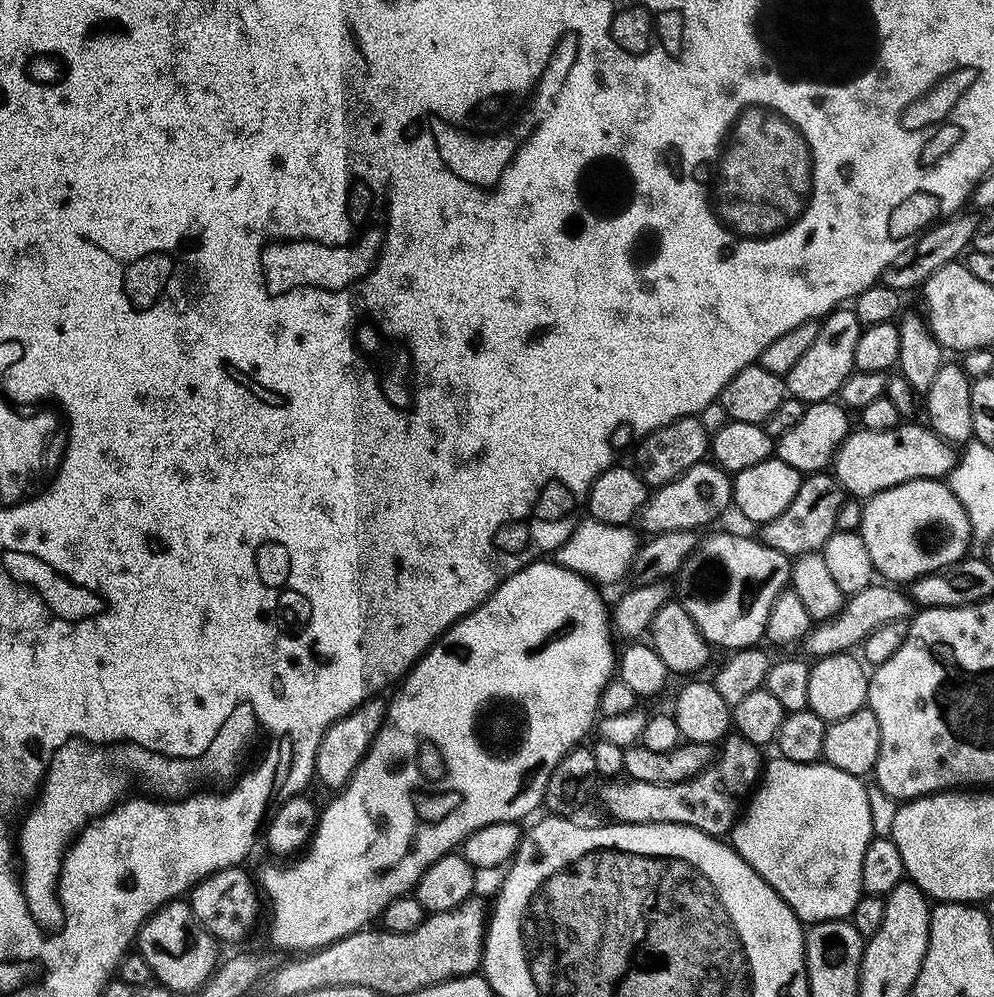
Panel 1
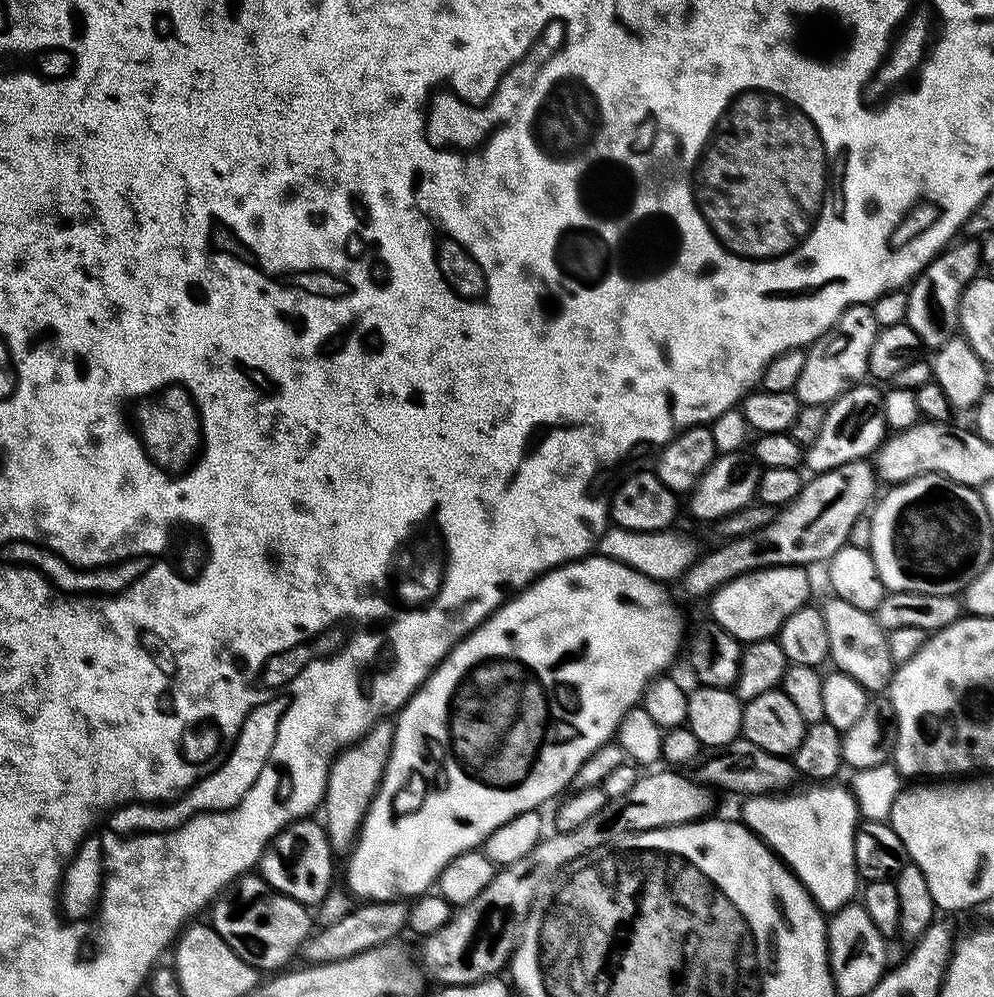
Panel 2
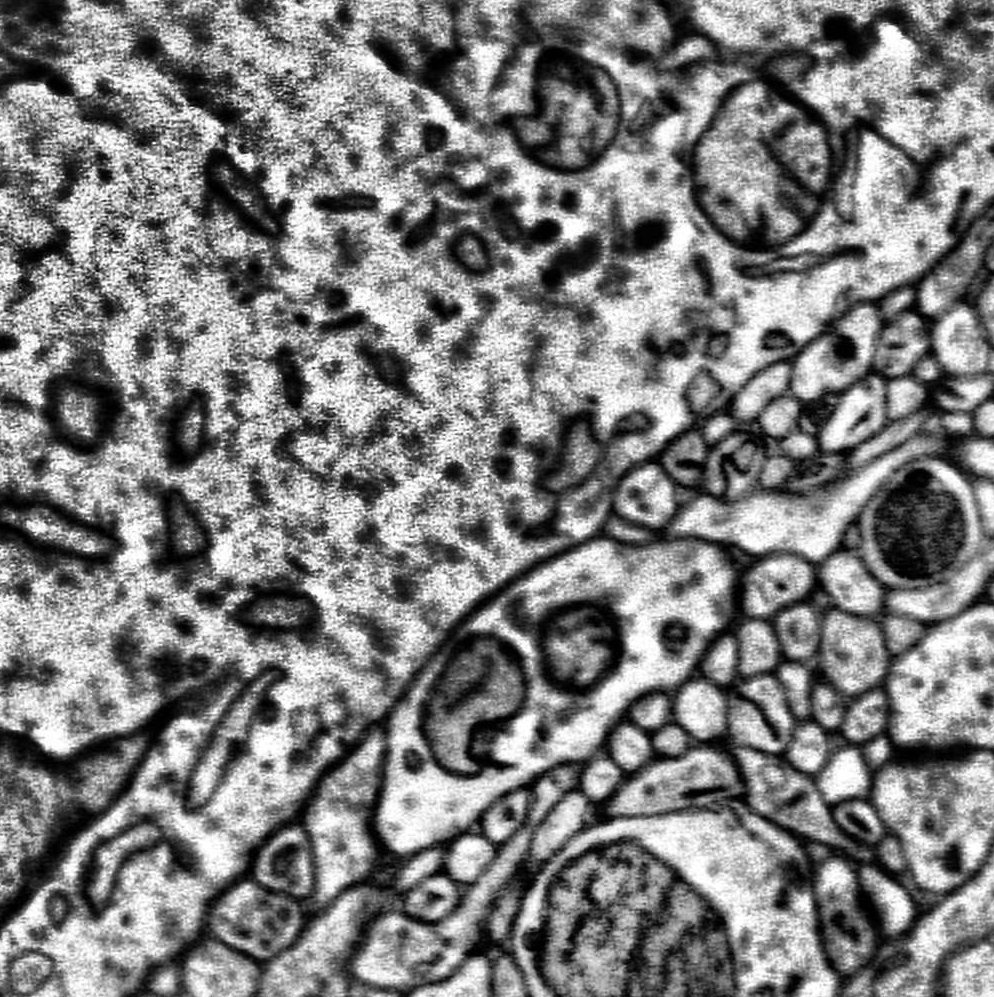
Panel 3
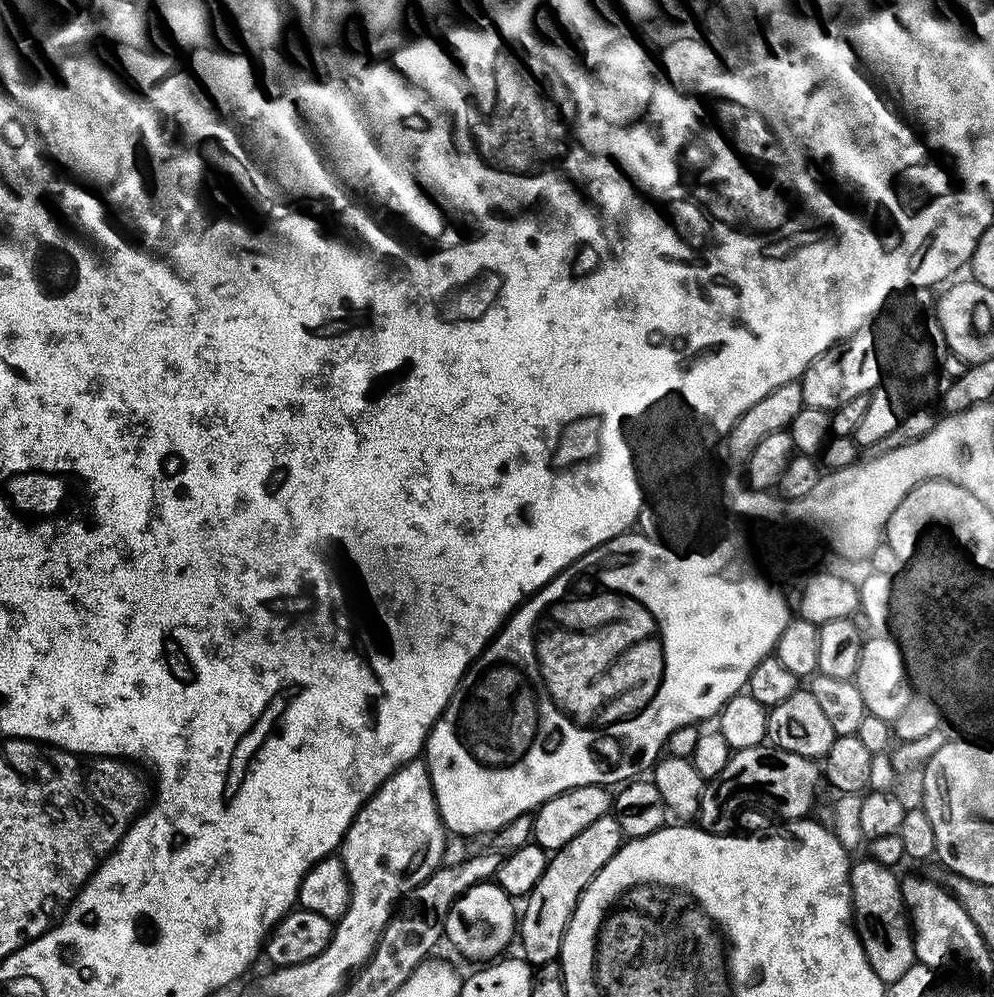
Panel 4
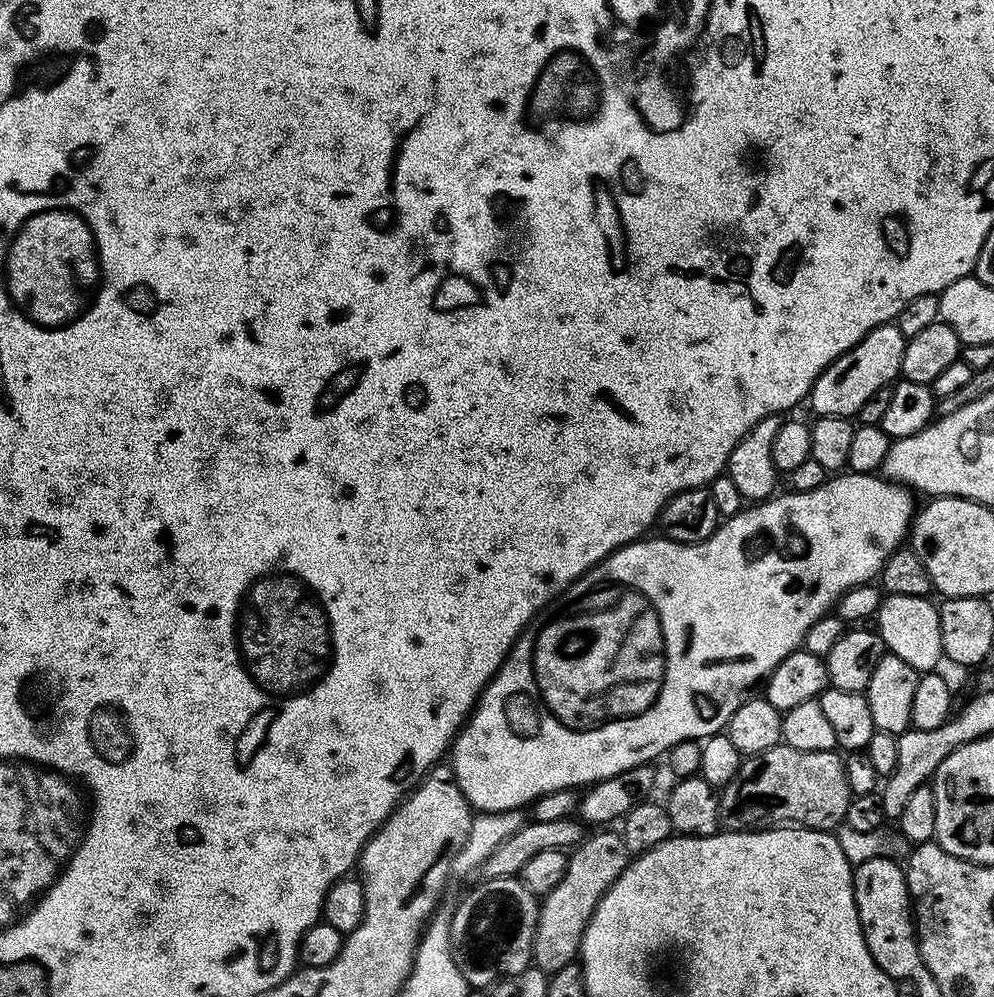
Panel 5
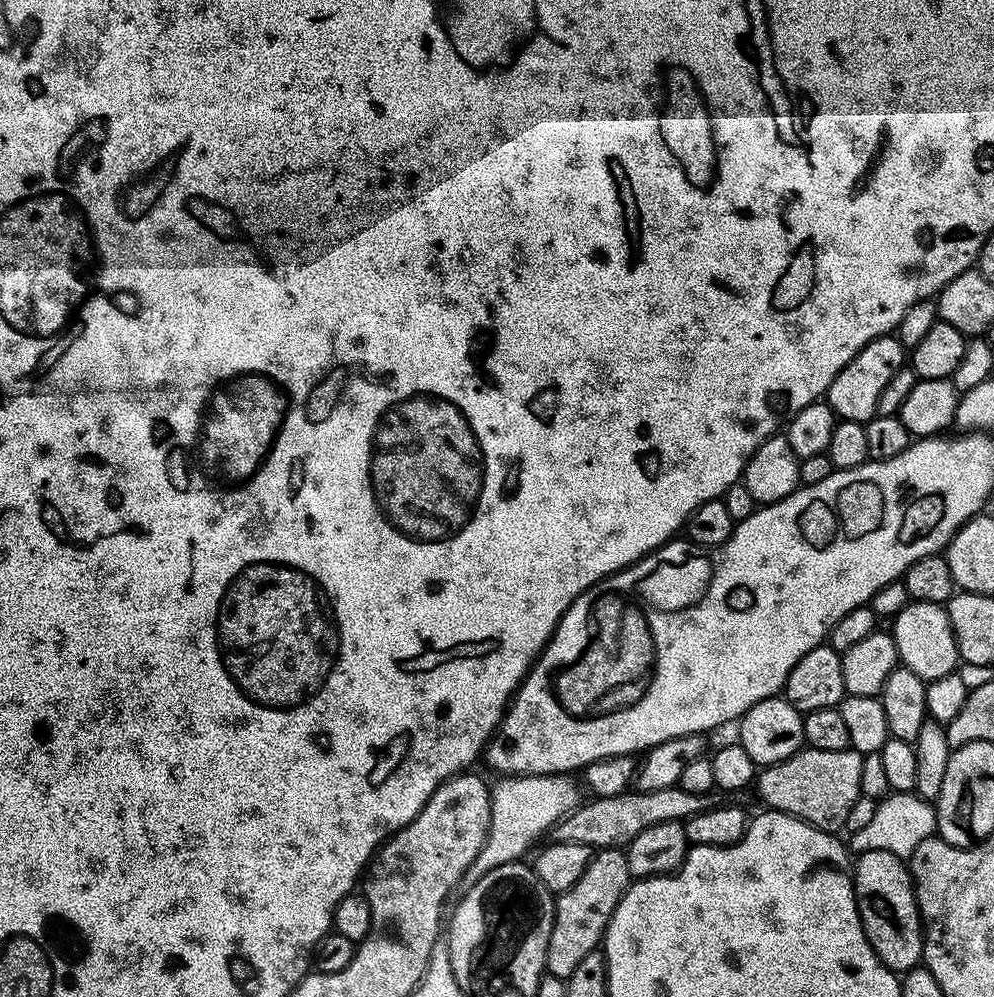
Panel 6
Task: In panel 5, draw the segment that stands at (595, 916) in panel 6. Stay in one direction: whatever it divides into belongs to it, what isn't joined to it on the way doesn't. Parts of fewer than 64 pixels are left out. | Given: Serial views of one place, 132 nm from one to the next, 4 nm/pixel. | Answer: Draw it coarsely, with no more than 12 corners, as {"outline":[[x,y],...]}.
{"outline":[[621,833],[571,849],[539,901],[532,964],[546,974],[580,955],[606,890],[628,869]]}

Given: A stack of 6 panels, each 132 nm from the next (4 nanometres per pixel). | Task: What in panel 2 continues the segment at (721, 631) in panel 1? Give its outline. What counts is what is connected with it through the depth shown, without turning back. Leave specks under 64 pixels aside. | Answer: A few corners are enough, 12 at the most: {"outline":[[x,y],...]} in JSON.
{"outline":[[775,567],[712,592],[739,642],[775,637],[809,603],[807,571]]}

